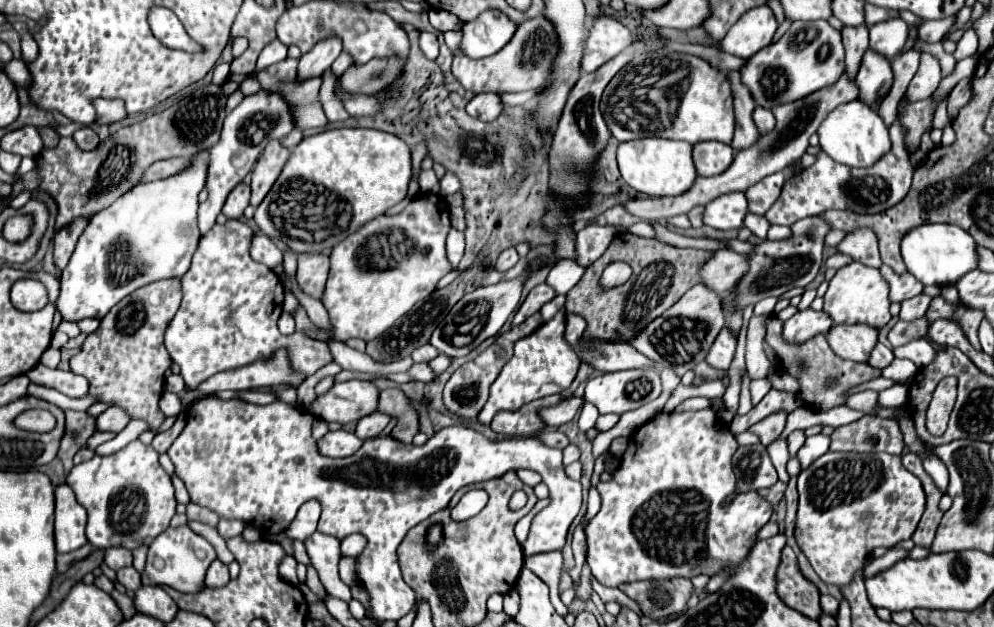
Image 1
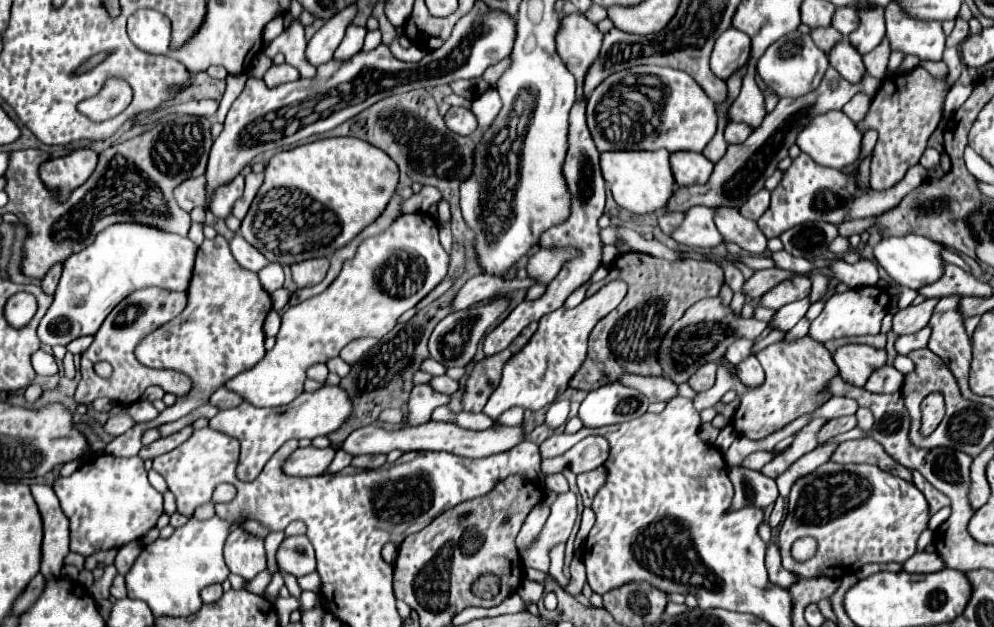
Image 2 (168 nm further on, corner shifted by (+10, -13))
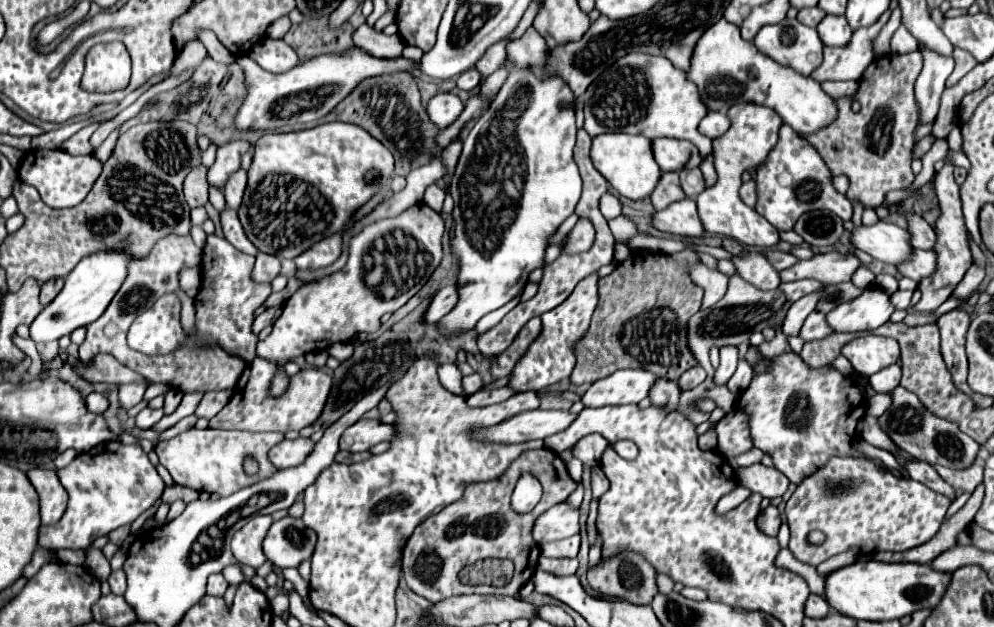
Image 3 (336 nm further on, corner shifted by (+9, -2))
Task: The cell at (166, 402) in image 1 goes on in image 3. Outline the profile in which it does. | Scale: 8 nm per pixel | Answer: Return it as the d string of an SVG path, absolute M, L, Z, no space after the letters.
M122 384L122 386L118 386L120 408L130 410L132 406L136 406L142 400L144 390L146 390L146 384Z

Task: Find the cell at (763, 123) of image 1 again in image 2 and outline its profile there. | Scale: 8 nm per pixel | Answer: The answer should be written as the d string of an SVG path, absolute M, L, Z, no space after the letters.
M729 123L725 127L725 141L727 143L743 143L749 135L751 135L751 131L743 123Z

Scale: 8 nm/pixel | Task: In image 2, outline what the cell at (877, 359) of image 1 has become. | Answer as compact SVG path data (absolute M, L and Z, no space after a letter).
M891 365L877 369L865 385L865 389L871 393L897 393L901 391L901 387L903 387L903 373L899 373Z

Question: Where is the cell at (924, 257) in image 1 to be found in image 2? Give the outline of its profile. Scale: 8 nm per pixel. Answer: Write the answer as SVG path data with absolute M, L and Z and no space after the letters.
M905 235L905 237L887 237L881 239L873 247L873 259L879 267L887 271L887 275L909 289L921 289L927 283L933 283L943 273L943 259L941 259L941 245L933 243L931 239L917 237L917 235Z

